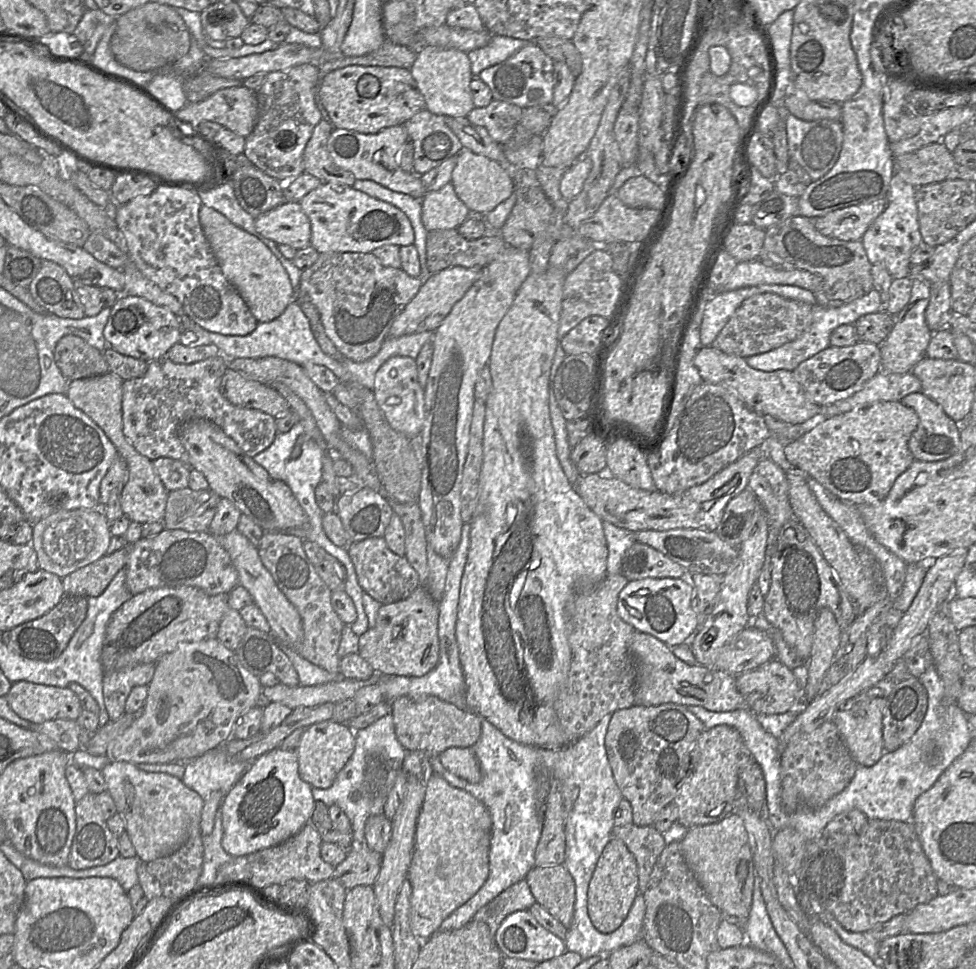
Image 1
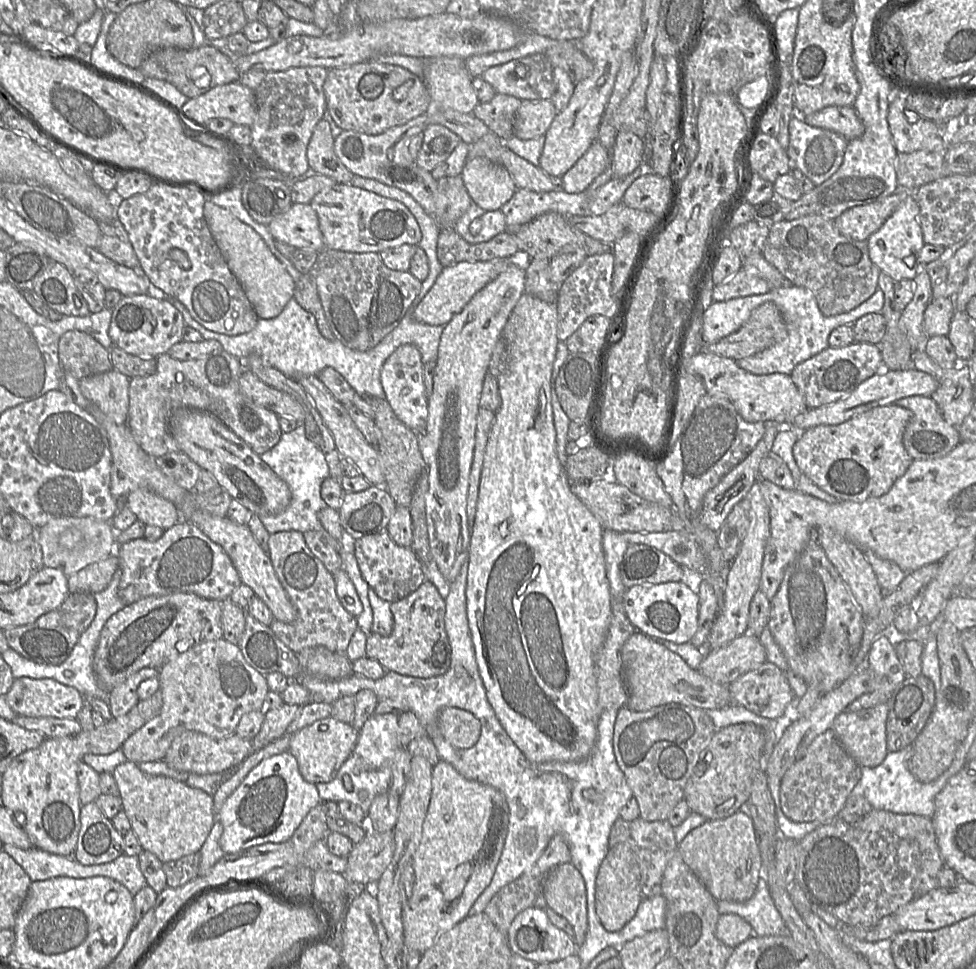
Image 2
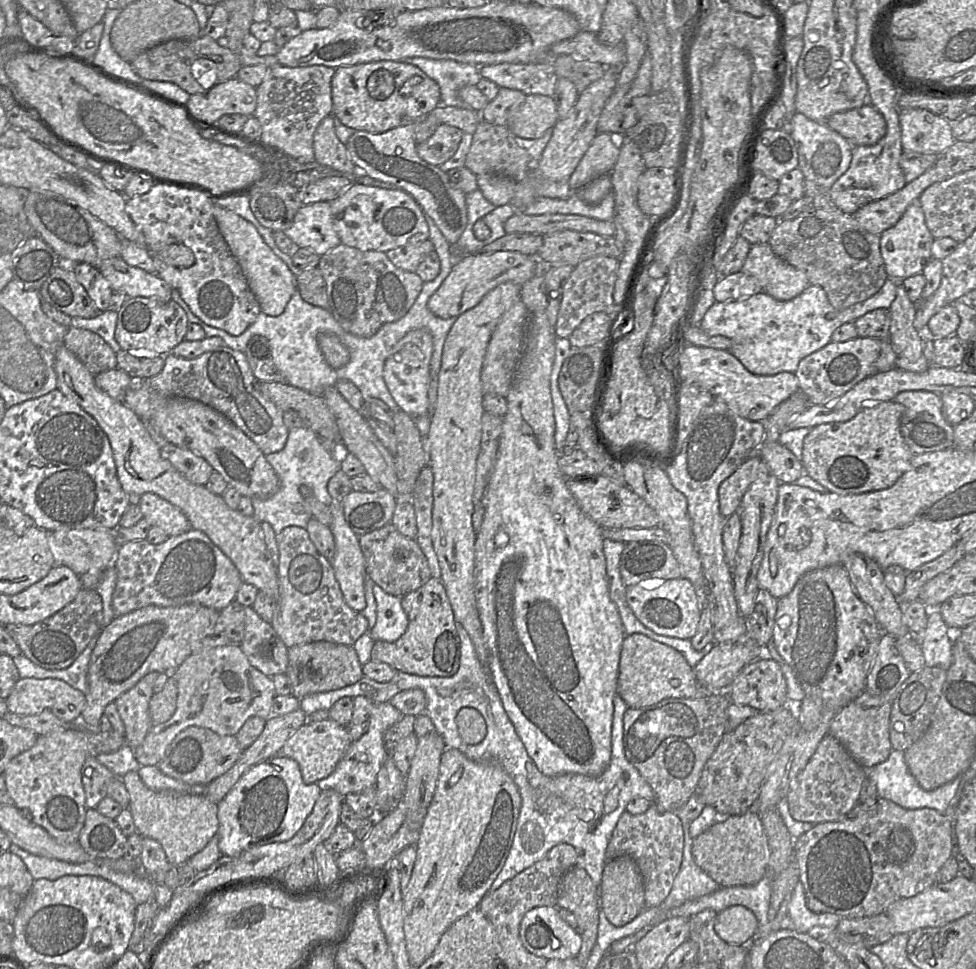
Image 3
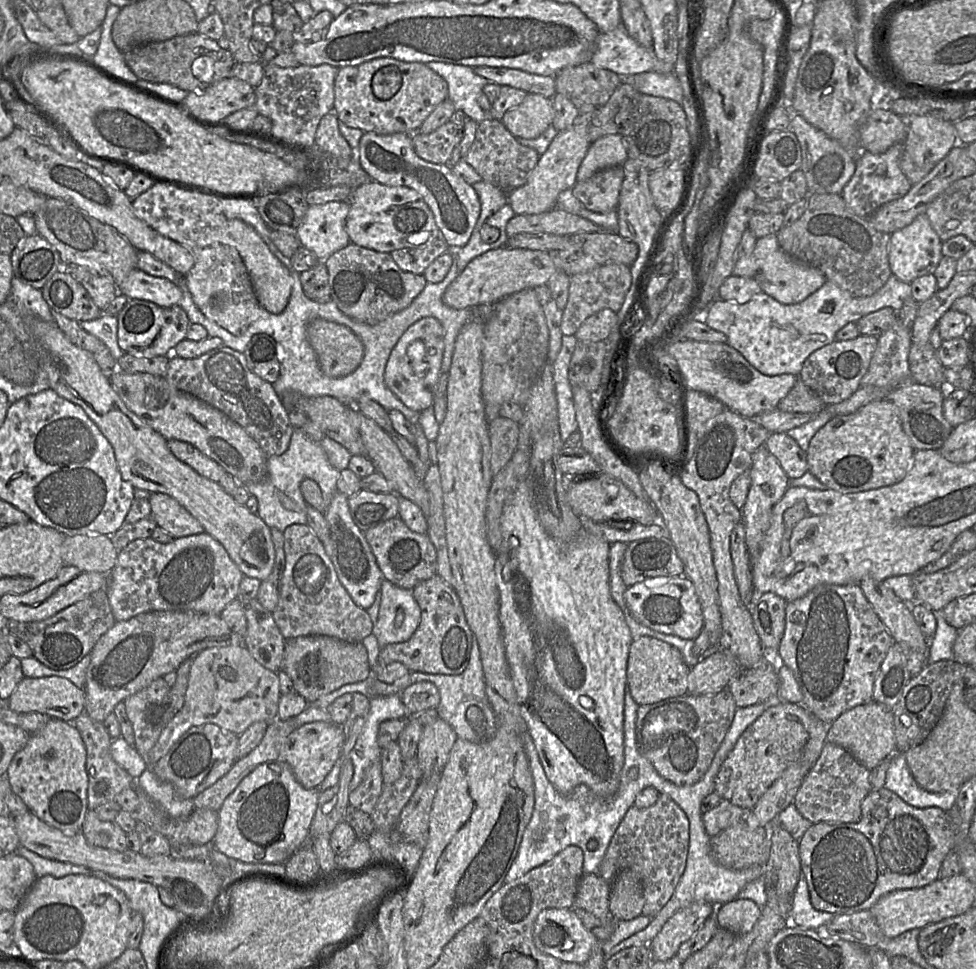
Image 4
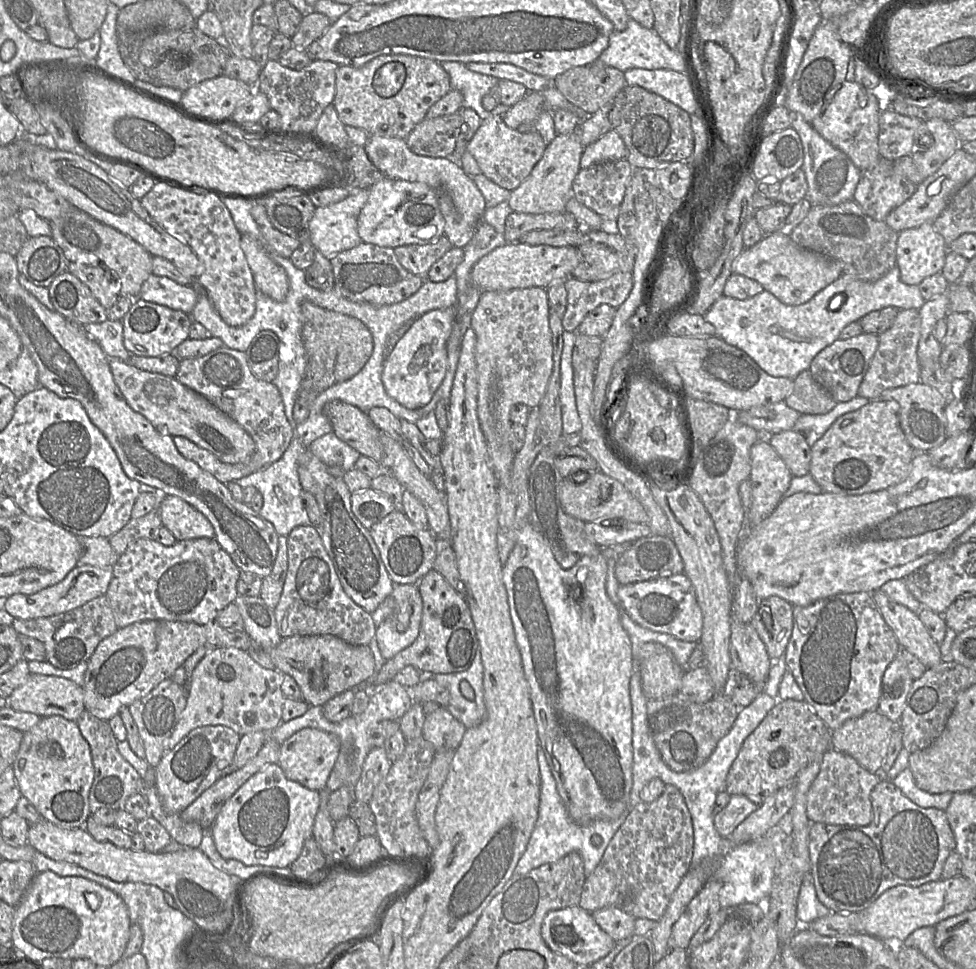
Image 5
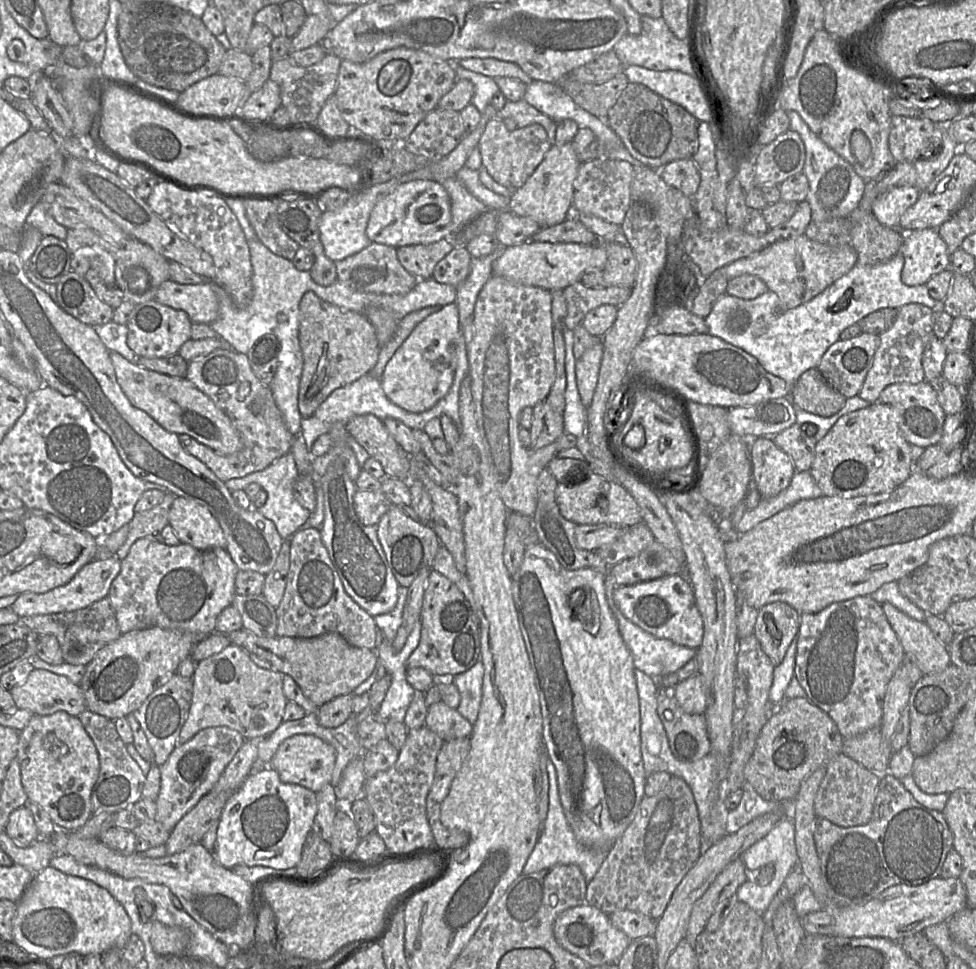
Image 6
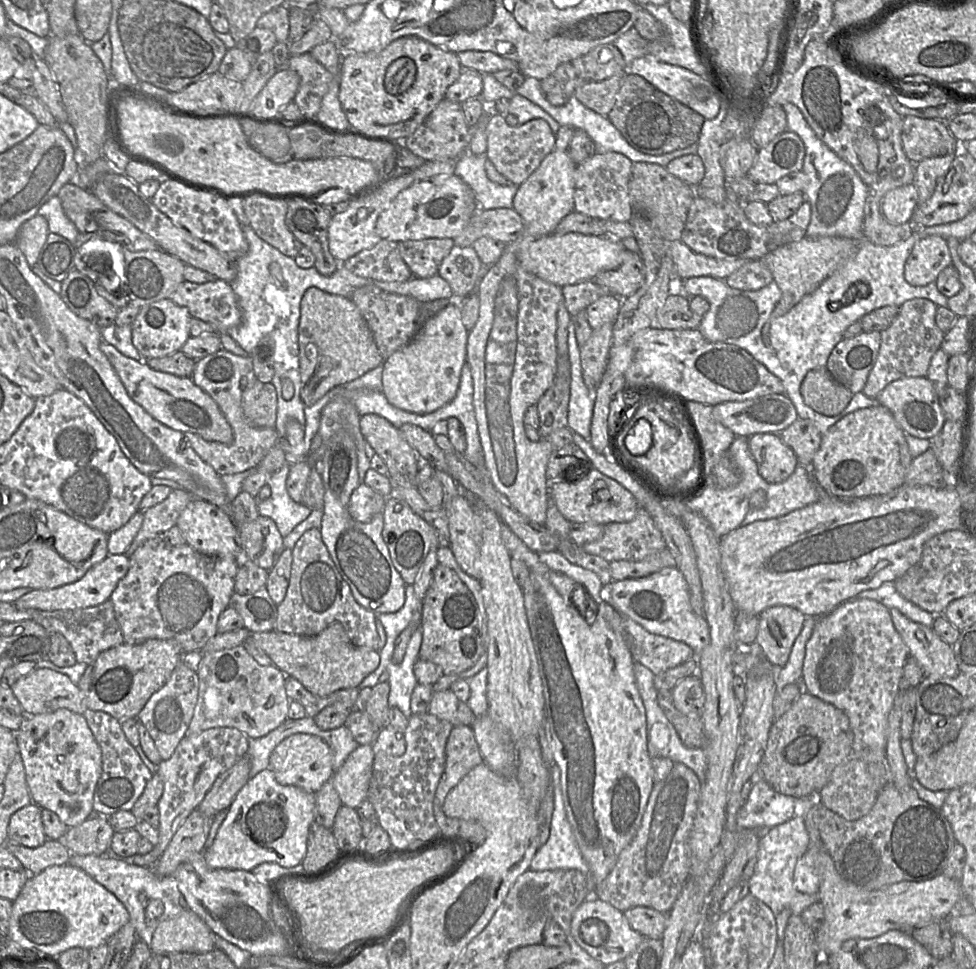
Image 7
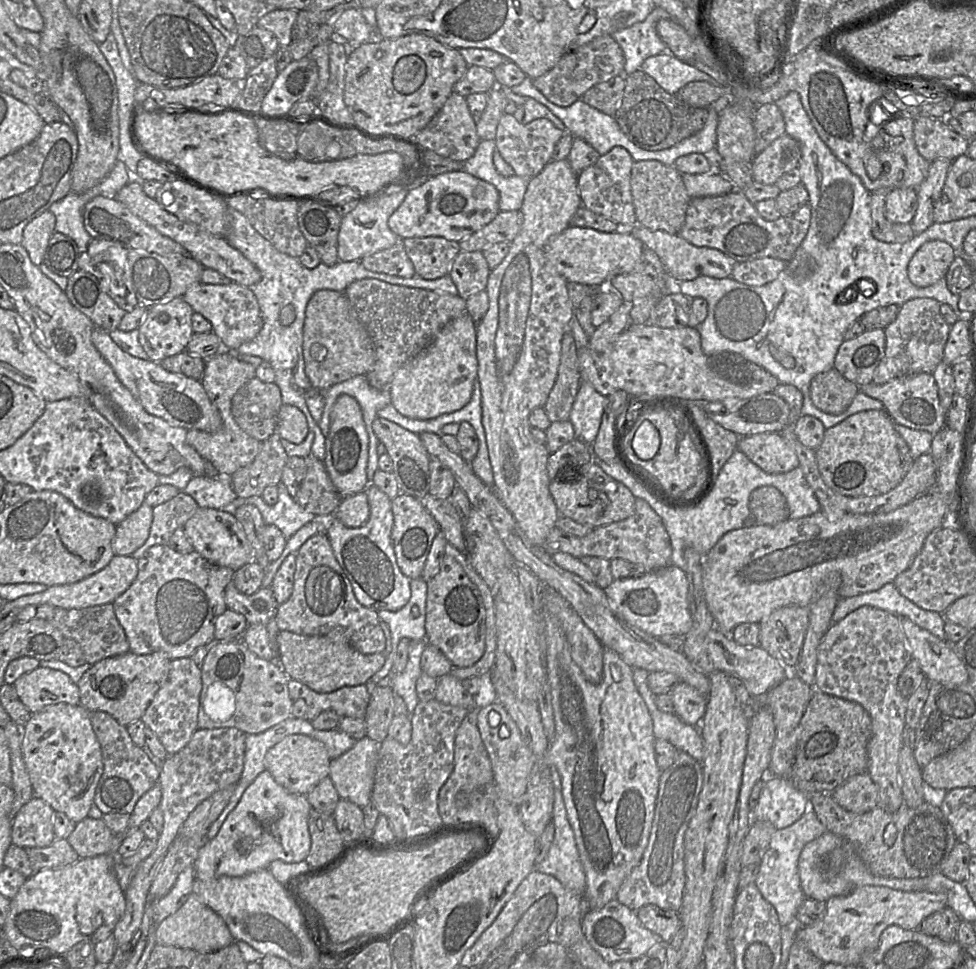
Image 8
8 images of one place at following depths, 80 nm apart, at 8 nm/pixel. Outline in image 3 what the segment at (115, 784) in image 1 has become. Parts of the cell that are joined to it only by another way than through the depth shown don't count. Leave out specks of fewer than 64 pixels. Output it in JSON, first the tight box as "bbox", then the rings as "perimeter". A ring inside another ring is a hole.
{"bbox":[121,771,219,865],"perimeter":[[[137,771],[121,777],[130,797],[127,809],[133,817],[136,832],[158,841],[172,865],[184,864],[200,852],[219,829],[218,804],[204,795],[179,793],[174,790],[152,790],[141,780]]]}

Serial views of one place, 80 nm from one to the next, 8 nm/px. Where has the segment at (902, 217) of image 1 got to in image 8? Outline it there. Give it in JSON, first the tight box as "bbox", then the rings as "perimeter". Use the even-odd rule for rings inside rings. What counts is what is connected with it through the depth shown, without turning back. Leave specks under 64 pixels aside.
{"bbox":[908,240,956,287],"perimeter":[[[942,240],[927,241],[908,264],[908,277],[917,287],[927,287],[945,277],[956,257],[953,247]]]}

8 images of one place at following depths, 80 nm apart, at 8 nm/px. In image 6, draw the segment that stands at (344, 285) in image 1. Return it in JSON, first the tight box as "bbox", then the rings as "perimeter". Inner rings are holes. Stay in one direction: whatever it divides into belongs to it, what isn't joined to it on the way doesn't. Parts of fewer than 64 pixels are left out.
{"bbox":[335,243,418,294],"perimeter":[[[371,243],[360,252],[335,262],[337,280],[354,291],[374,294],[405,294],[412,290],[418,279],[399,262],[397,248]]]}

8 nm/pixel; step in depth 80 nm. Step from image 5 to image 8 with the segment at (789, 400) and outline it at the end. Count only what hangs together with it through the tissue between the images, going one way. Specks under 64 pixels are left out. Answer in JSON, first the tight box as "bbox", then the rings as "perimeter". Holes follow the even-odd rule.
{"bbox":[809,368,859,415],"perimeter":[[[834,368],[815,375],[809,386],[813,404],[832,415],[844,412],[859,391],[858,385],[844,378]]]}

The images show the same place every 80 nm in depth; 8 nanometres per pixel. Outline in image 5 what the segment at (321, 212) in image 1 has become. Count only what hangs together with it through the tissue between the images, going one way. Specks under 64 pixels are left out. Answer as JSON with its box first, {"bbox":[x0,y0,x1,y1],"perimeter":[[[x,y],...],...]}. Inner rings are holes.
{"bbox":[357,178,445,249],"perimeter":[[[383,178],[368,191],[368,200],[357,219],[357,230],[363,243],[393,249],[403,245],[427,245],[444,236],[445,221],[436,195],[427,184]]]}

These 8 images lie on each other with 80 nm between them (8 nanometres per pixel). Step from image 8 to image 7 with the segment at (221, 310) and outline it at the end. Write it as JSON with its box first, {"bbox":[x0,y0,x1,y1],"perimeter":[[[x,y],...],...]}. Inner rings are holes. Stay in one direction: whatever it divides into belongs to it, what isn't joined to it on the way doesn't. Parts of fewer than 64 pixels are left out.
{"bbox":[169,280,241,333],"perimeter":[[[224,280],[203,284],[183,281],[169,299],[188,308],[192,318],[210,323],[218,333],[226,333],[241,322],[237,296],[230,283]]]}

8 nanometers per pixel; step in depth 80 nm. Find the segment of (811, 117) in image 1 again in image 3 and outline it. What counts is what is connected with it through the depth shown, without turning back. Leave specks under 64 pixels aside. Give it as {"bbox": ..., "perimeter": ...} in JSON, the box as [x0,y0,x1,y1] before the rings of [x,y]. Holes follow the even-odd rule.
{"bbox":[817,104,886,146],"perimeter":[[[865,104],[859,108],[854,108],[854,109],[850,109],[844,112],[838,112],[835,113],[831,116],[829,116],[824,122],[817,122],[817,123],[825,123],[830,129],[836,131],[837,133],[839,133],[843,138],[845,138],[852,146],[871,146],[876,144],[885,134],[886,134],[886,122],[885,119],[883,118],[883,116],[877,111],[876,108],[874,108],[872,105],[870,104]]]}

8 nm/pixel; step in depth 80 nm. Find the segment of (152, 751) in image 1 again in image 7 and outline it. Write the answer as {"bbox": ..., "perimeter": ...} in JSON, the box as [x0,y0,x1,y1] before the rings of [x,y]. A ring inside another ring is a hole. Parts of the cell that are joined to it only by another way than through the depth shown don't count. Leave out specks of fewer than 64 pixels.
{"bbox":[187,645,291,739],"perimeter":[[[243,645],[204,652],[199,669],[198,699],[187,734],[199,734],[216,727],[236,728],[249,739],[257,739],[281,725],[291,700],[287,696],[286,675],[275,665],[260,665]]]}

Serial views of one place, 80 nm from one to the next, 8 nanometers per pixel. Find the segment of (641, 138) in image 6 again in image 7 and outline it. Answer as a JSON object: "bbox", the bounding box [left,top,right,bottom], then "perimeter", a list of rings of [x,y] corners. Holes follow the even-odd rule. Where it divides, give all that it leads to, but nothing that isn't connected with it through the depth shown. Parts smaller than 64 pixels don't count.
{"bbox":[609,74,705,156],"perimeter":[[[626,74],[609,120],[637,151],[660,156],[696,144],[705,118],[636,74]]]}

